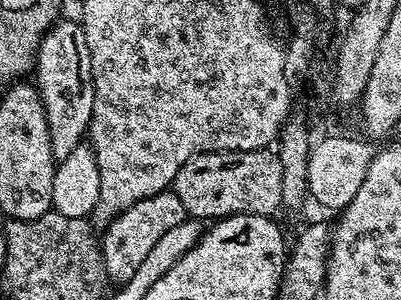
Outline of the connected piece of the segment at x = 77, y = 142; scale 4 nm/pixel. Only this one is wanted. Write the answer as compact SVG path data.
M60 20L47 31L36 58L33 82L39 87L39 94L45 104L53 156L56 160L63 159L75 148L84 145L93 117L95 89L89 44L85 41L85 32L78 21Z

